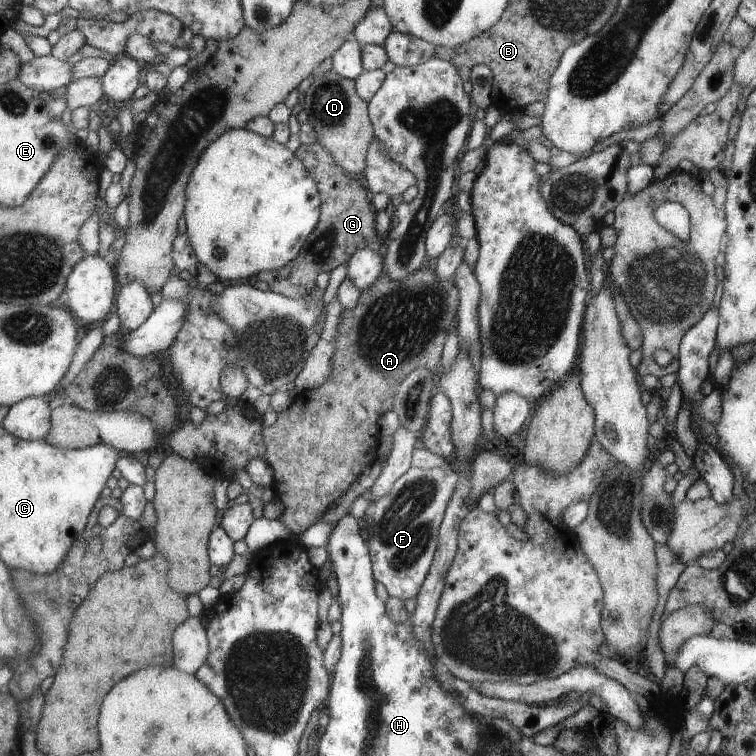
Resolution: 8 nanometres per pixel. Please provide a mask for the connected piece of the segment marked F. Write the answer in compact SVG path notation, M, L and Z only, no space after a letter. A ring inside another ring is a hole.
M410 466L391 483L389 490L383 496L371 502L364 521L368 555L372 560L372 577L385 587L389 597L405 601L413 598L420 591L421 582L424 582L428 576L427 568L432 564L433 550L437 546L439 522L444 518L444 512L457 483L459 483L459 474L453 469L420 469Z

